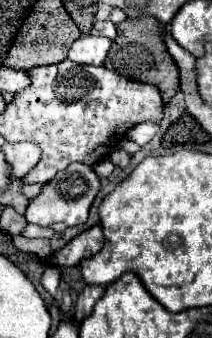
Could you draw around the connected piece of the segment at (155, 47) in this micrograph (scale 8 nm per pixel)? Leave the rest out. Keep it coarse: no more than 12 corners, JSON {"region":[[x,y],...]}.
{"region":[[152,16],[118,24],[104,66],[178,92],[178,68]]}

